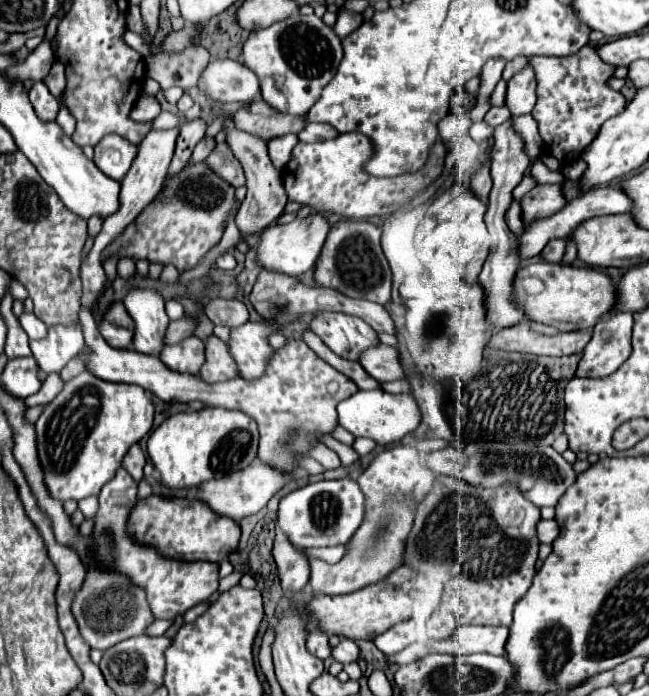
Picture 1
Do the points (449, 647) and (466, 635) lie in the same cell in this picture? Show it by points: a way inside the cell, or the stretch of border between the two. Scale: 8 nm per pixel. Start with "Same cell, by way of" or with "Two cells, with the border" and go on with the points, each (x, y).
Same cell, by way of (459, 650)

